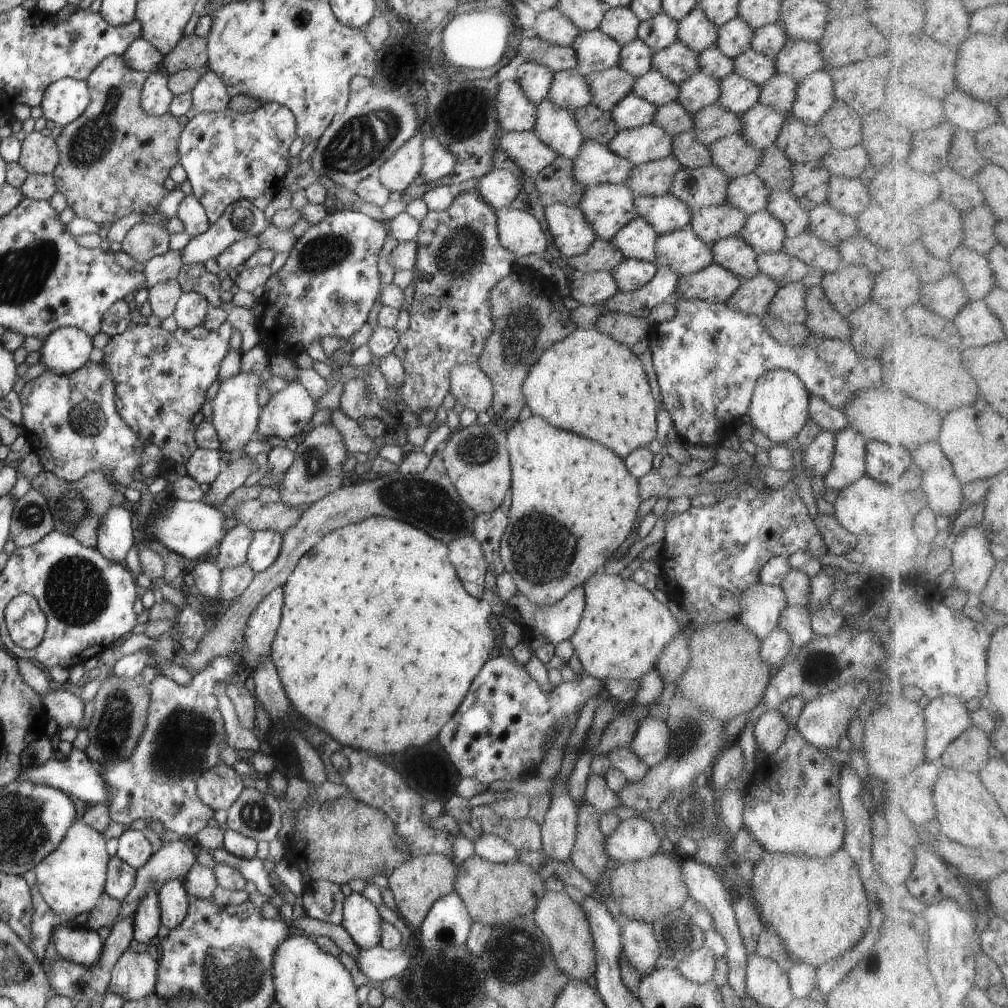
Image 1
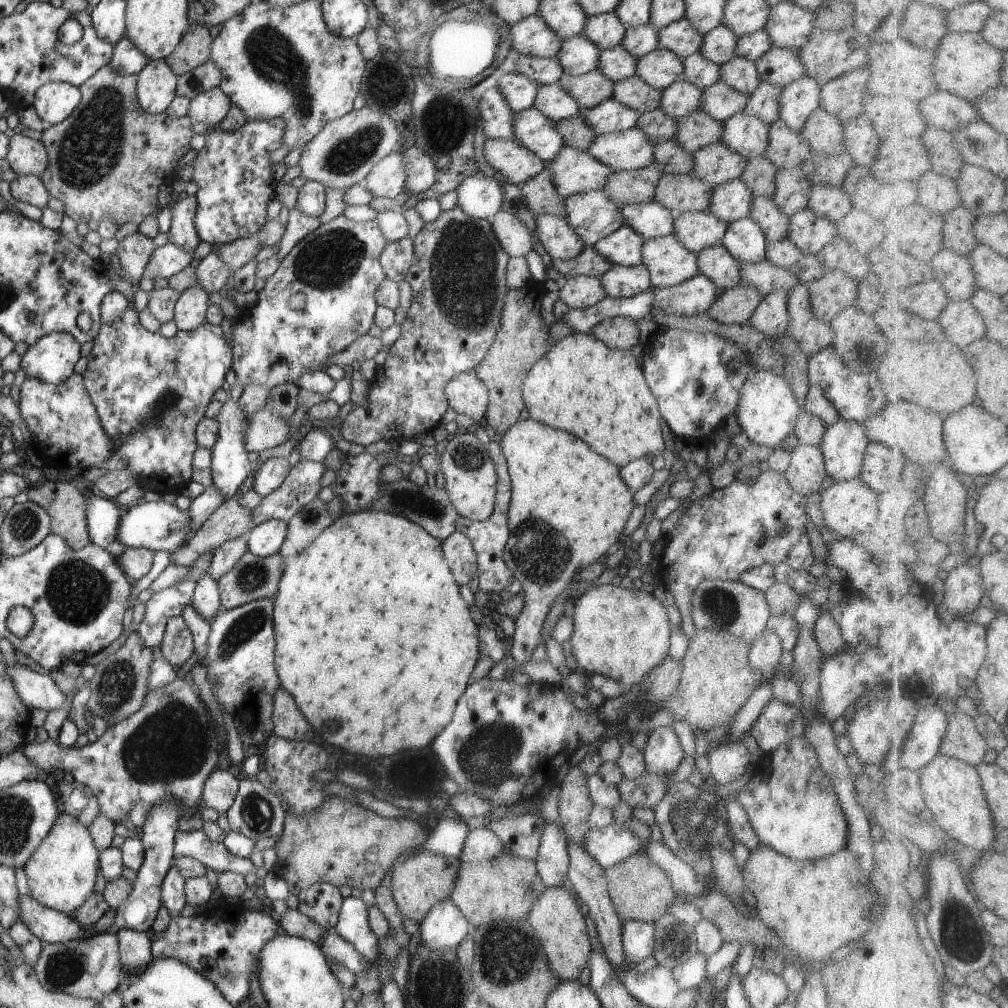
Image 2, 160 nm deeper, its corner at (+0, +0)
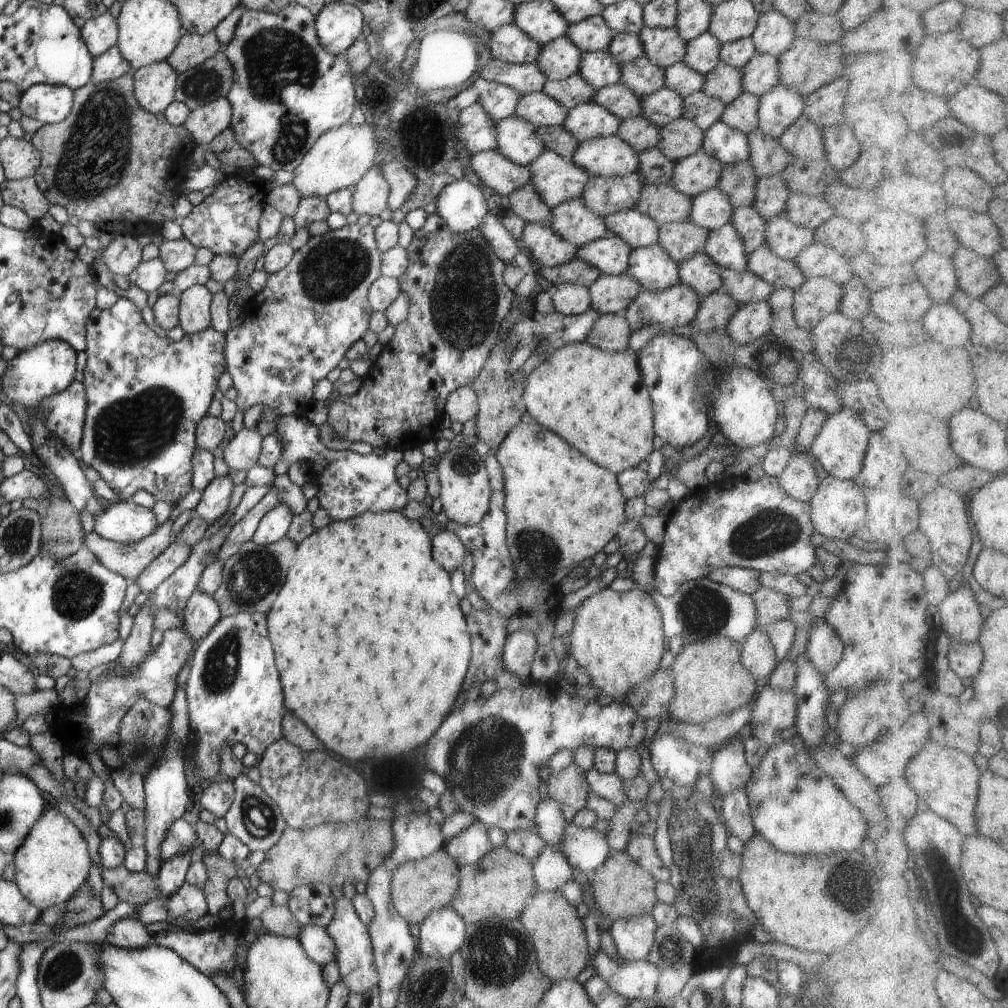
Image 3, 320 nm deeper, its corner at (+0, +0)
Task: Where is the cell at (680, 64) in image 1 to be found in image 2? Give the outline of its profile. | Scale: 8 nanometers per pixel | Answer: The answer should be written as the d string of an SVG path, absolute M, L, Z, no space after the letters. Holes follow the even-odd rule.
M658 47L637 60L635 75L652 88L662 90L681 78L682 69L681 58Z

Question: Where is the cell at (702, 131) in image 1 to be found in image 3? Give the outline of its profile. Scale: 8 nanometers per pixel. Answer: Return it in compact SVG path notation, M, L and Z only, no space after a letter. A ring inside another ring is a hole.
M674 119L659 128L657 146L670 160L679 161L701 148L704 131L694 121Z

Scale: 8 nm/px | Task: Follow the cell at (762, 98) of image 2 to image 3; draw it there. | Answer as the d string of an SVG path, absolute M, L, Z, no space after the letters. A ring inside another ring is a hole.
M742 91L733 102L724 107L718 121L745 135L755 131L759 123L757 117L759 98Z

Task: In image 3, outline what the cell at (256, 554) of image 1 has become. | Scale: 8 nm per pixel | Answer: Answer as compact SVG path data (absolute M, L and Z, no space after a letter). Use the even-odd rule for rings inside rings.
M278 503L260 519L251 540L266 546L286 537L292 517L288 504Z

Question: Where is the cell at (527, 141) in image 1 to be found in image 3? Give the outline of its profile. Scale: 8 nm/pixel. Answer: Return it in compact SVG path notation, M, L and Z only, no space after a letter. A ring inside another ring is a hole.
M496 150L484 151L471 157L470 168L481 183L492 188L504 199L531 182L528 167L520 166Z

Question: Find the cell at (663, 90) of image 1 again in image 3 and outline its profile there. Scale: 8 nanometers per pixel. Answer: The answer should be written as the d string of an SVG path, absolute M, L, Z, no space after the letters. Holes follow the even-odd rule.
M620 82L597 90L592 102L603 106L621 121L641 114L641 99Z

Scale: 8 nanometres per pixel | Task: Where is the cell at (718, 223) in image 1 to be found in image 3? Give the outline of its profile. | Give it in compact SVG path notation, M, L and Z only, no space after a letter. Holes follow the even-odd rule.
M689 220L659 225L658 244L677 262L704 252L709 230Z

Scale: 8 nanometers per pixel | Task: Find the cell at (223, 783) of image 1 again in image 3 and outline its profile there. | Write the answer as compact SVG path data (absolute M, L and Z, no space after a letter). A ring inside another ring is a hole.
M218 777L204 786L201 808L212 812L215 818L222 818L234 800L235 786L228 778Z

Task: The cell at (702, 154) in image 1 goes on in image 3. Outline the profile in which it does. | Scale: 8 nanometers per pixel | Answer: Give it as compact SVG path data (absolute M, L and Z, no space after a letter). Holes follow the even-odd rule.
M658 147L639 153L638 172L643 176L644 185L670 183L675 161L670 160Z

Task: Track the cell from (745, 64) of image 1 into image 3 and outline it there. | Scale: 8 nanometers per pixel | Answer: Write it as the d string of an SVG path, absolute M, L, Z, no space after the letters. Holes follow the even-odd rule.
M720 64L705 75L706 82L702 91L725 105L730 104L743 91L741 76L741 69Z

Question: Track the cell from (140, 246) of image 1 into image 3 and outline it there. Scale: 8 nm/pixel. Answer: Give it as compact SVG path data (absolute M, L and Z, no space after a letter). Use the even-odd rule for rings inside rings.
M124 233L116 238L100 252L104 264L110 273L126 276L142 262L142 249L137 238Z

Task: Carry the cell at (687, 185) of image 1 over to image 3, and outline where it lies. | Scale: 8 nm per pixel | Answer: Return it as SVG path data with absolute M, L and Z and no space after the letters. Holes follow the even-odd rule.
M670 183L644 185L635 208L658 225L679 223L688 220L692 199L680 194Z

